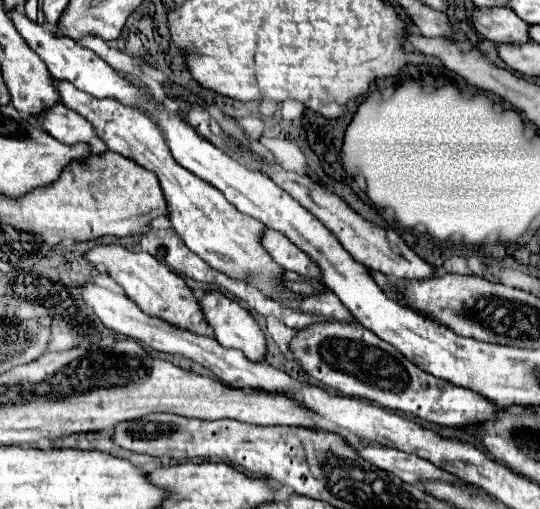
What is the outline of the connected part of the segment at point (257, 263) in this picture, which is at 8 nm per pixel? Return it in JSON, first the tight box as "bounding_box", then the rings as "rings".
{"bounding_box":[54,80,354,322],"rings":[[[54,80],[54,84],[60,92],[60,102],[84,116],[94,126],[96,134],[104,140],[108,150],[132,158],[158,176],[170,210],[168,218],[174,230],[184,240],[184,244],[208,266],[238,280],[250,282],[254,288],[260,288],[260,292],[272,296],[274,300],[280,300],[280,304],[284,306],[300,308],[304,312],[320,312],[320,316],[324,316],[326,320],[354,322],[354,316],[348,314],[348,308],[332,290],[320,292],[320,296],[308,296],[308,300],[296,300],[296,296],[288,296],[288,288],[284,288],[286,270],[280,268],[280,264],[276,264],[260,244],[260,232],[264,232],[264,224],[260,224],[260,220],[252,220],[252,216],[236,212],[236,208],[232,208],[232,204],[228,204],[228,200],[224,200],[224,196],[220,196],[220,192],[216,192],[212,184],[200,180],[198,176],[176,164],[176,160],[168,152],[168,146],[164,144],[164,136],[160,134],[156,124],[148,120],[148,116],[144,118],[142,112],[136,112],[126,104],[122,106],[118,100],[112,98],[96,100],[94,96],[76,90],[76,86],[68,84],[66,80]]]}

